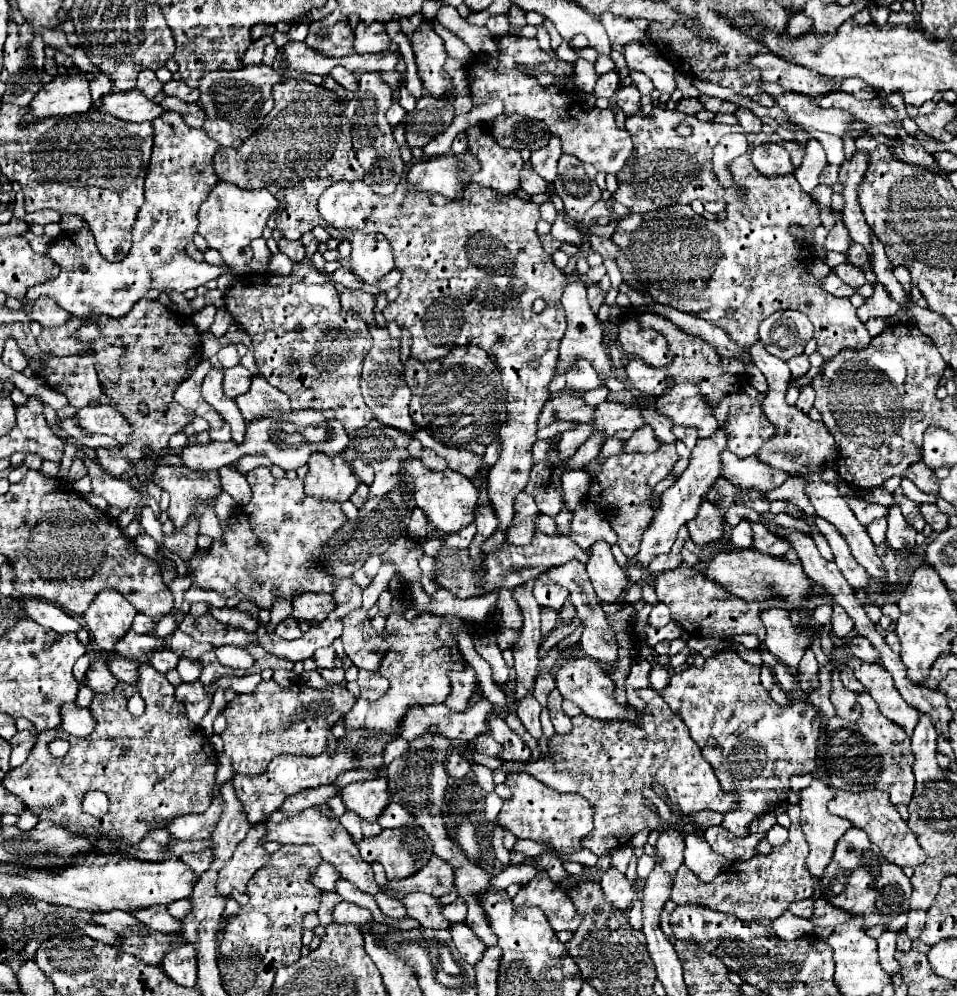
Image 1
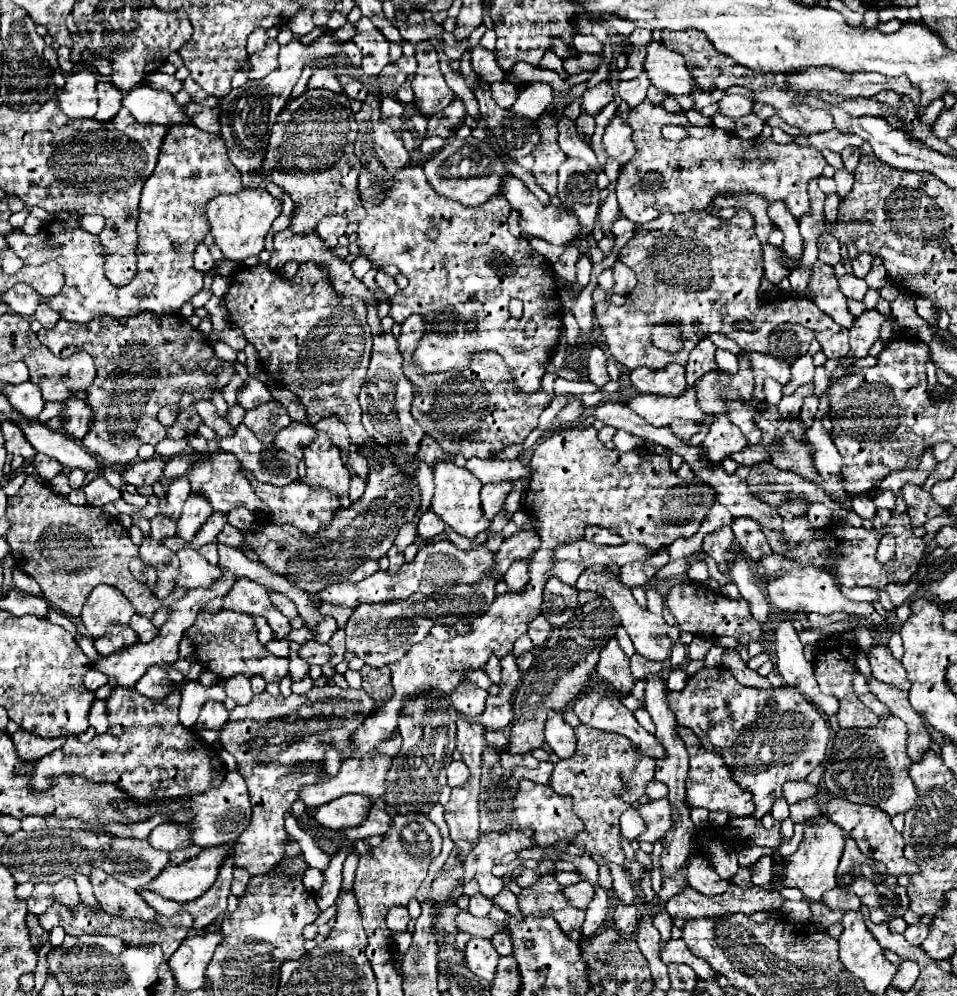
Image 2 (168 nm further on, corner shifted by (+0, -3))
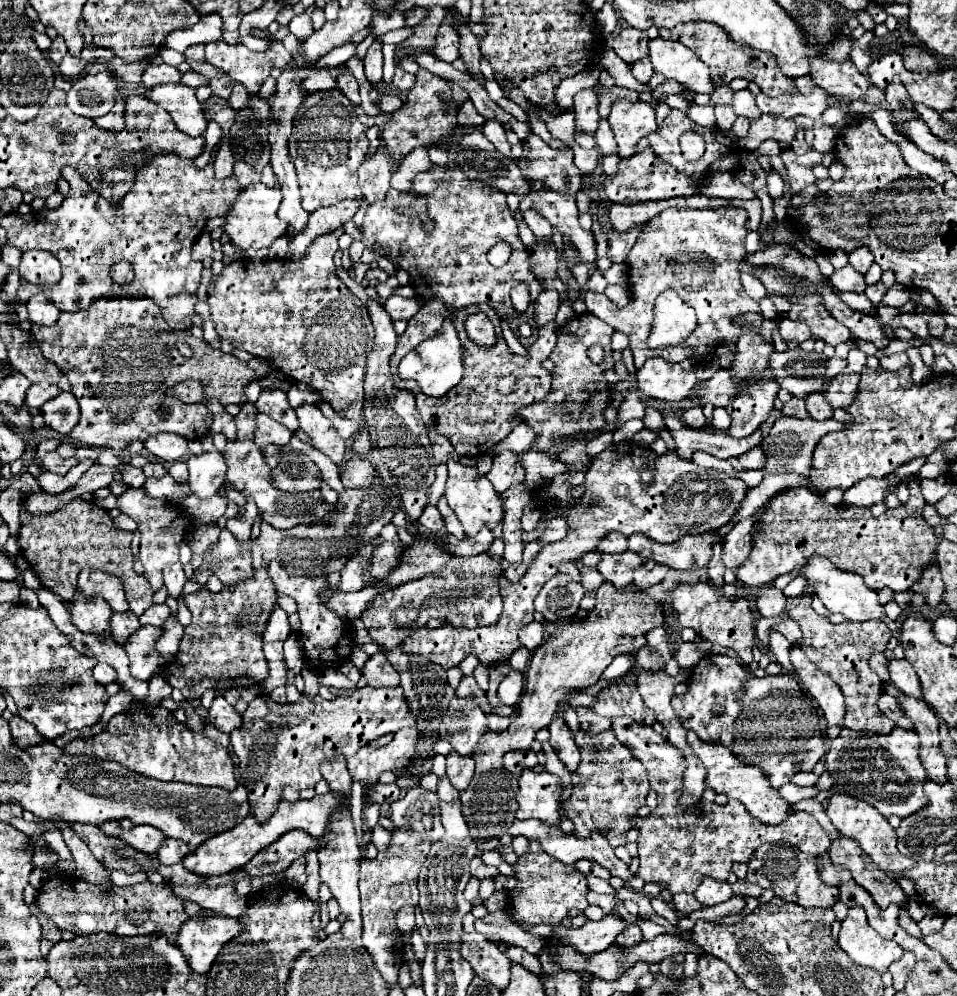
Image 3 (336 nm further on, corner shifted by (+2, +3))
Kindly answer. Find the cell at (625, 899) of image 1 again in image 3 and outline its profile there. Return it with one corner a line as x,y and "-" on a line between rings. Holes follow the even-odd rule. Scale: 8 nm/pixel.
629,926
621,936
617,936
617,944
619,946
635,946
635,944
639,944
643,940
643,936
641,936
641,930
639,928
635,928
635,926

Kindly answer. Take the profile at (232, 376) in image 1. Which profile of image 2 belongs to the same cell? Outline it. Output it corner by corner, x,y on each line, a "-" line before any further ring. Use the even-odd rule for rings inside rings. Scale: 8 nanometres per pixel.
249,376
245,380
245,384
243,384
243,388
239,388
239,392
237,392
237,402
245,410
255,408
255,406
259,406
263,402
269,402
269,398
271,398
271,394
269,394
267,386
257,376

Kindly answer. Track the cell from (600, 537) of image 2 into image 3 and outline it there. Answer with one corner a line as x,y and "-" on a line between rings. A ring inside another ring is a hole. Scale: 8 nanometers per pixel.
611,534
611,538
603,538
599,544
599,552
607,554
621,554
627,550
627,538
623,534

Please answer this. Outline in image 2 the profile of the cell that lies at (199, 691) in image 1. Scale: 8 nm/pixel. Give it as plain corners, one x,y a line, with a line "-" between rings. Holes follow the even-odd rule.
207,700
199,712
199,720
197,720
195,728
197,730
203,730
203,728
217,728
219,730
227,718
229,718
229,712
225,710
225,706
221,702

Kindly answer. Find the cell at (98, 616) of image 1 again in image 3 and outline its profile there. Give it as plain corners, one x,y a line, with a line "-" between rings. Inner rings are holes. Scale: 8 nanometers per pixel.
89,568
81,570
77,586
87,596
95,596
95,594
103,596
113,612
127,612
129,610
123,584
119,582
117,576
113,576
105,570
89,570

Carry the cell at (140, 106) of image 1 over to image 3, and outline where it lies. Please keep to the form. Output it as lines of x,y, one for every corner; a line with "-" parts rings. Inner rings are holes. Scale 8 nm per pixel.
163,84
145,90
145,96
151,98
155,104
163,106
173,116
173,122
181,132
191,136
205,134
207,118
193,88
183,84

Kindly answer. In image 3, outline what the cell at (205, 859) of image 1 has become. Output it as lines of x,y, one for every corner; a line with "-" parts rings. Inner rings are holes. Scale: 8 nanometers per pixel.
165,840
161,844
161,848
157,850
157,856
159,856
159,862
161,864
177,864
181,862
185,856
189,854
189,848
185,842
179,842
179,840

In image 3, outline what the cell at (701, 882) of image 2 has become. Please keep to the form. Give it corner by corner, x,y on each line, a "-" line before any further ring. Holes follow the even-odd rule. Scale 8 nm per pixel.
703,878
701,886
695,890
695,898
703,906
715,906
733,896
729,882
713,882
713,878

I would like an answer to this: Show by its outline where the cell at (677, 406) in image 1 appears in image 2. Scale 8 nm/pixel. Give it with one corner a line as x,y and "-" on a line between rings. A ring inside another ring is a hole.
739,354
739,372
727,376
721,372
703,374
693,390
697,394
697,406
707,416
717,416
723,412
723,402
727,400
749,400
753,390
753,372
749,372
749,360

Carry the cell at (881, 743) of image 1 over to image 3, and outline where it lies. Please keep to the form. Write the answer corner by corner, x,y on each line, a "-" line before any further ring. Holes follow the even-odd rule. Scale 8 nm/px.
895,728
889,736
865,734
857,740
837,738
827,752
825,766
829,774
835,774
835,792
849,794
877,808
885,818
895,814
907,818
929,804
923,792
923,784
929,780
921,760
919,760
919,736
913,730

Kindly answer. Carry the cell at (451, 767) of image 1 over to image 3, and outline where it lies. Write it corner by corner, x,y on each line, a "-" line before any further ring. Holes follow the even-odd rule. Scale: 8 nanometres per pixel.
457,752
447,754
447,776
457,790
465,790
473,778
475,762
469,756
459,756

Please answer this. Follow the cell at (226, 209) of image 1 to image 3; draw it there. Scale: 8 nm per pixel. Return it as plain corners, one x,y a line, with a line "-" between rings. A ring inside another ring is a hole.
263,182
251,184
247,190
241,190
231,212
225,216
227,224
223,226
223,230
227,232
227,236
231,238
231,242
243,250
247,248
269,248
273,244
273,240
277,240
279,236
287,234
289,224
285,220
279,220
277,210
281,204
281,190
279,188
267,188

